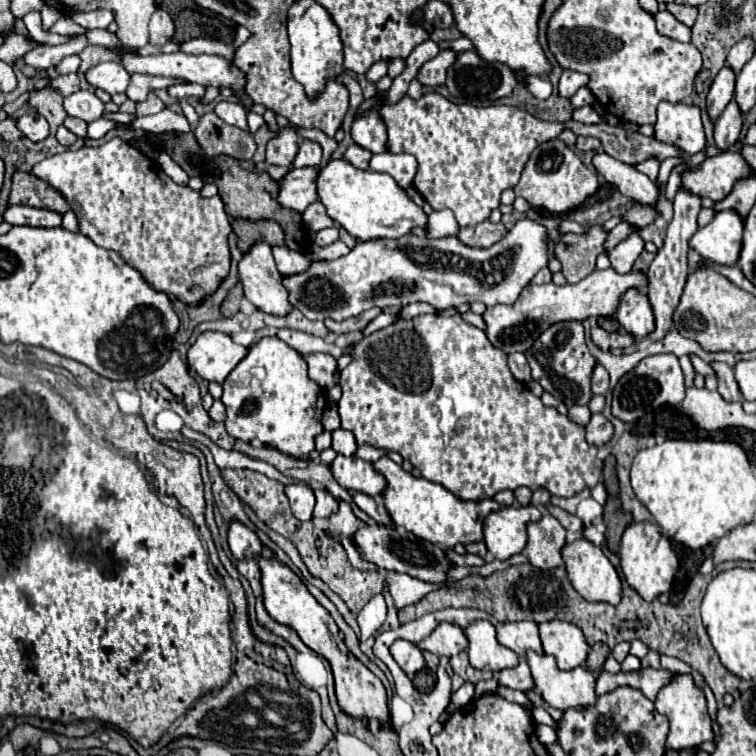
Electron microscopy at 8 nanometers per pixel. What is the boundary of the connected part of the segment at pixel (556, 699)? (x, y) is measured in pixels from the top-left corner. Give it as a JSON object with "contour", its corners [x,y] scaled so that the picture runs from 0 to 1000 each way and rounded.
{"contour":[[[700,860],[694,865],[694,873],[702,884],[702,894],[705,894],[705,902],[708,902],[708,913],[718,921],[718,926],[731,934],[731,937],[739,937],[739,939],[750,939],[750,937],[776,937],[782,931],[787,931],[790,921],[787,921],[787,894],[774,886],[771,881],[763,881],[758,886],[739,886],[731,868],[726,865],[710,865],[705,860]]]}

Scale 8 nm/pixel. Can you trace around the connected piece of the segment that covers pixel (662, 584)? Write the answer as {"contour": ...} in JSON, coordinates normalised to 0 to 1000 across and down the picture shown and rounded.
{"contour":[[[837,690],[829,696],[821,714],[821,751],[837,780],[843,780],[856,796],[872,786],[885,783],[890,774],[890,762],[898,751],[898,738],[880,706],[874,706],[866,690]]]}

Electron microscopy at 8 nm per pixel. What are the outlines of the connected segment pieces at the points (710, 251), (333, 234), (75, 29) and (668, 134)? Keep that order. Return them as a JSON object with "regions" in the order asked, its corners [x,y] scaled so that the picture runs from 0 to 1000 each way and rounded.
{"regions":[[[[954,278],[946,283],[946,291],[925,302],[911,325],[927,336],[927,341],[940,344],[954,352],[970,352],[980,331],[980,307],[983,291],[972,278]]],[[[438,299],[438,302],[430,302],[430,304],[422,304],[422,307],[419,307],[419,312],[417,312],[417,323],[422,323],[422,325],[433,325],[433,323],[443,320],[446,315],[448,315],[448,307],[446,307],[443,299]]],[[[81,21],[78,29],[67,37],[67,42],[75,42],[75,45],[110,45],[112,40],[107,34],[102,34],[91,21]]],[[[872,135],[864,183],[890,190],[909,204],[922,204],[933,196],[933,177],[922,140]]]]}

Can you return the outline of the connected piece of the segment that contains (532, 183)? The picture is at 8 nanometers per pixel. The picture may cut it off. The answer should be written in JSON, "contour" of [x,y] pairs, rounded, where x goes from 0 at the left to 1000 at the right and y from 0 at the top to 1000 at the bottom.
{"contour":[[[739,183],[710,193],[692,222],[687,243],[679,249],[684,259],[692,259],[702,275],[721,278],[731,286],[750,283],[769,272],[782,257],[792,251],[792,235],[755,201]]]}

